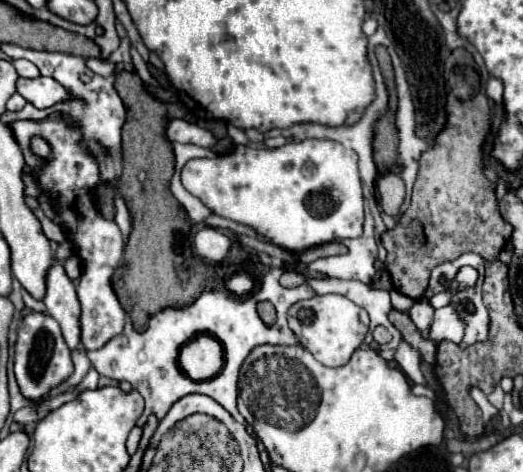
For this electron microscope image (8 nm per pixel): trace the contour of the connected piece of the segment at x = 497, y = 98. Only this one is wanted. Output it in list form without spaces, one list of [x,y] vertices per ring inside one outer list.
[[[489,79],[487,83],[487,95],[495,101],[495,103],[501,103],[503,101],[503,83],[499,79]]]

